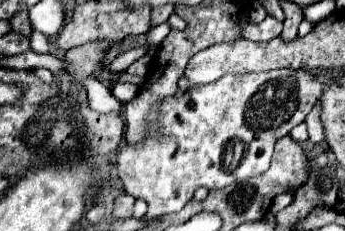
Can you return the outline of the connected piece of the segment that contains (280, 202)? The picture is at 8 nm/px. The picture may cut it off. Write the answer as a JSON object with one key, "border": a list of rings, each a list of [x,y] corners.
{"border":[[[294,192],[277,195],[272,202],[270,212],[276,215],[279,211],[287,207],[293,200]]]}

